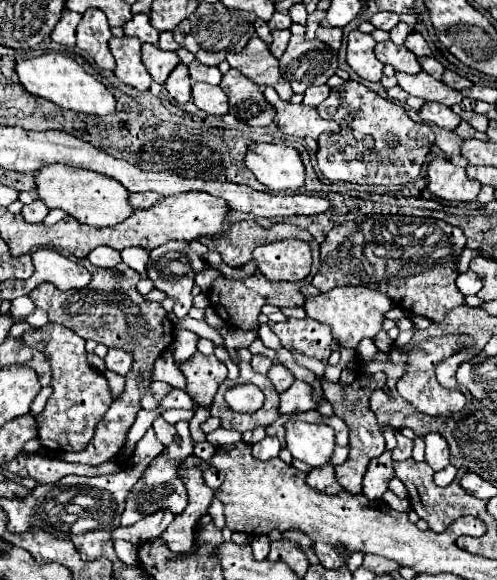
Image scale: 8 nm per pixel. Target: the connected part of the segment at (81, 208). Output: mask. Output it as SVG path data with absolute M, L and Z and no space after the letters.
M45 165L35 175L37 183L37 197L45 201L49 209L59 207L65 213L77 217L77 221L95 225L95 227L109 227L125 221L133 215L133 207L129 203L129 191L111 177L105 177L101 173L85 171L85 169L73 169L67 165Z

